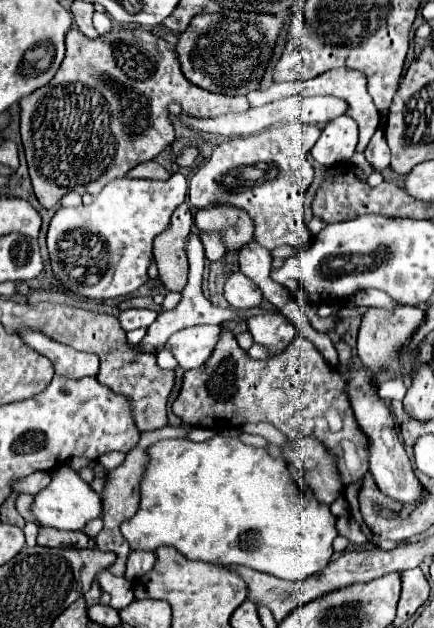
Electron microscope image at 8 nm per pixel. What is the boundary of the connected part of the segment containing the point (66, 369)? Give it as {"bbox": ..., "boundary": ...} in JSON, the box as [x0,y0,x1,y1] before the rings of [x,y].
{"bbox":[21,331,99,379],"boundary":[[[23,331],[21,339],[27,341],[35,351],[45,355],[53,367],[55,373],[67,379],[79,379],[79,377],[95,377],[99,369],[99,361],[93,353],[79,353],[69,345],[57,343],[49,337],[45,337],[39,331]]]}

